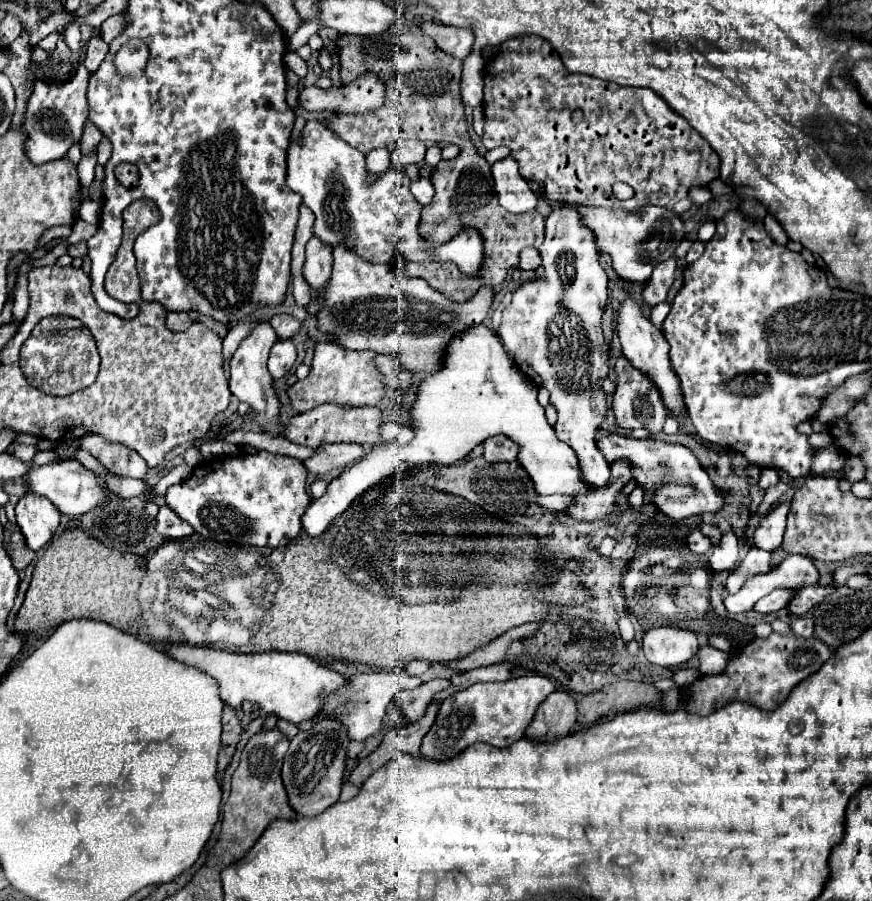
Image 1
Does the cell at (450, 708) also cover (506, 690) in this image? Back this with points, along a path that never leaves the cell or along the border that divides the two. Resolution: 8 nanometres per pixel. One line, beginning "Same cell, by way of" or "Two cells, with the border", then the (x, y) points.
Same cell, by way of (462, 698)

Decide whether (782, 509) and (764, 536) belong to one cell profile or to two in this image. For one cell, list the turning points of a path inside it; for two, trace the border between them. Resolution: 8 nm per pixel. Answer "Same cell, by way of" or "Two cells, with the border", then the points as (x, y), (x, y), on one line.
Same cell, by way of (768, 539)

